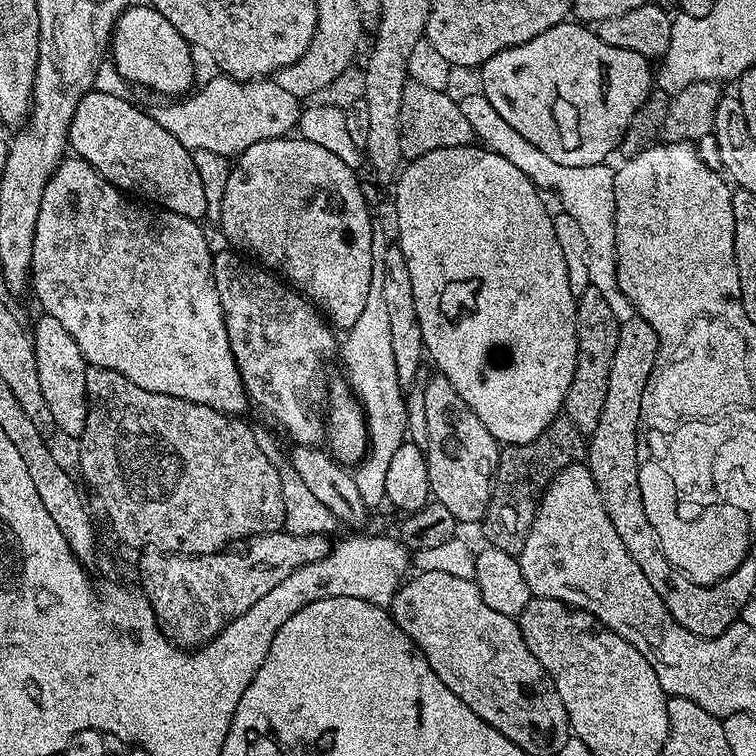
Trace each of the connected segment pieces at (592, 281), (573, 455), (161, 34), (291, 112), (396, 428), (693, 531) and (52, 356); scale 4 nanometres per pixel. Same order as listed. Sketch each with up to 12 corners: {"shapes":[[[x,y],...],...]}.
{"shapes":[[[459,97],[473,137],[553,192],[586,237],[586,270],[621,324],[614,234],[616,168],[562,166],[494,110]],[[563,414],[500,449],[485,541],[519,557],[540,499],[581,463],[585,433]],[[151,3],[125,8],[110,59],[164,98],[193,87],[193,49]],[[215,75],[151,109],[192,151],[219,221],[230,160],[288,136],[301,97]],[[383,260],[340,346],[346,382],[367,422],[353,476],[370,510],[385,503],[387,468],[407,441]],[[640,489],[669,562],[696,585],[738,570],[754,520],[734,508],[664,516]],[[58,318],[30,335],[57,429],[86,430],[89,363]]]}

